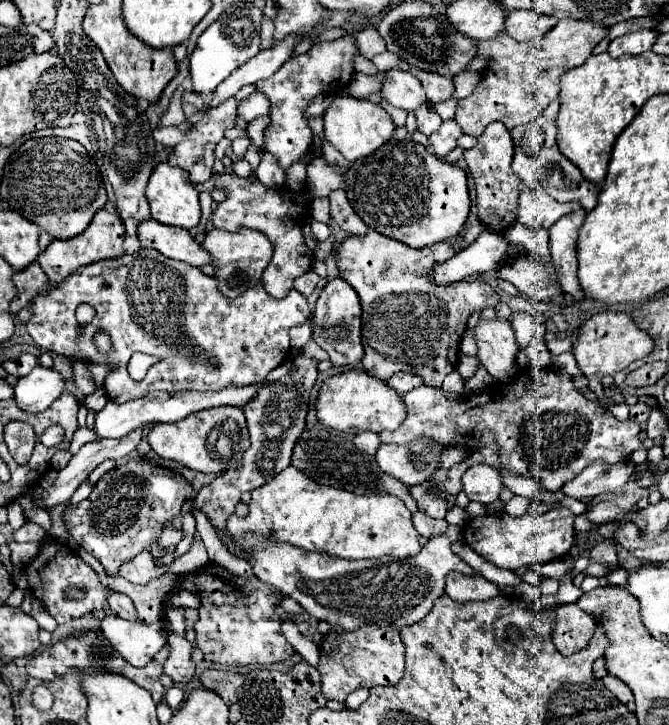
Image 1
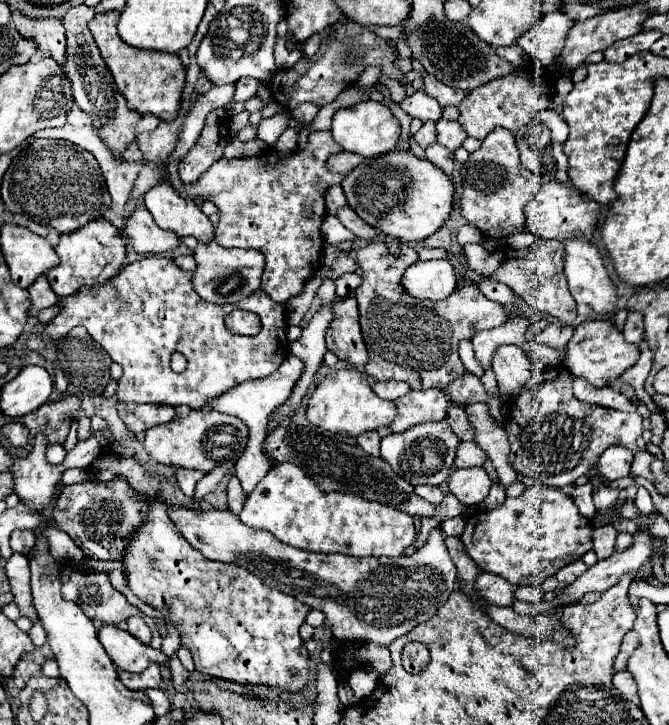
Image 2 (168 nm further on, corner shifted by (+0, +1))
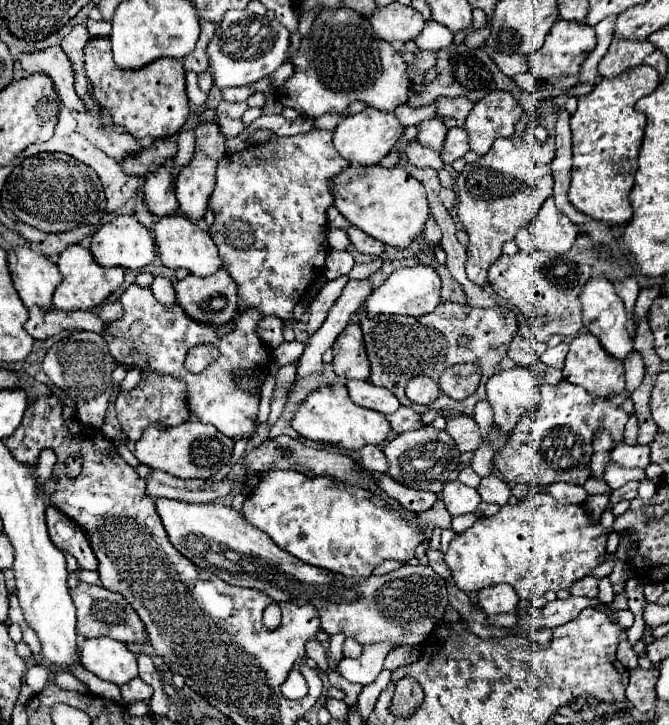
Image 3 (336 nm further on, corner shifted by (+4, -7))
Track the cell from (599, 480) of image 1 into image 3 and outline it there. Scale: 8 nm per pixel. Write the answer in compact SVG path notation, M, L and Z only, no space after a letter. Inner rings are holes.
M622 442L612 450L610 458L626 468L646 468L650 464L650 446Z

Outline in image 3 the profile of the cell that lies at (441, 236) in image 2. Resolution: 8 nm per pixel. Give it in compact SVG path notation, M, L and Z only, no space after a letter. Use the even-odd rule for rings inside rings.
M428 216L428 220L426 220L424 238L426 238L426 242L430 242L430 244L438 244L440 238L442 238L442 232L440 232L440 228L438 228L438 224L436 224L436 220L434 220L432 216Z

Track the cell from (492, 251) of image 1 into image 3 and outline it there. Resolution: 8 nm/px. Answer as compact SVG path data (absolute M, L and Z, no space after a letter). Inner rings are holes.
M418 264L412 268L394 270L382 286L378 286L368 300L364 300L364 312L368 318L376 318L378 314L402 314L402 316L424 316L432 312L440 304L440 278L434 268Z

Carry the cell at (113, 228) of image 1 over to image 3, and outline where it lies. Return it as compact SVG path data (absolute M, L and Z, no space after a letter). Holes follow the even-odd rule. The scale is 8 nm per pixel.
M78 244L68 246L58 260L58 270L62 274L62 284L54 292L54 306L58 310L92 310L100 306L112 292L116 292L124 284L124 270L122 268L100 268L92 260L88 248Z

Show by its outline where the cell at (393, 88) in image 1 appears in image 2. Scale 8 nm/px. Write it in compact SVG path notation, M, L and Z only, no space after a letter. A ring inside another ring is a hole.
M414 90L410 96L406 96L402 110L420 120L440 120L442 116L442 106L424 90Z

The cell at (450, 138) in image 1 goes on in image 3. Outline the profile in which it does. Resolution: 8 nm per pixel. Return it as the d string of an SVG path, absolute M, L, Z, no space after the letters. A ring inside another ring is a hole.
M460 126L450 128L448 136L446 136L446 144L444 144L444 152L442 152L442 162L444 164L452 164L454 160L462 158L466 152L470 150L468 144L468 132Z

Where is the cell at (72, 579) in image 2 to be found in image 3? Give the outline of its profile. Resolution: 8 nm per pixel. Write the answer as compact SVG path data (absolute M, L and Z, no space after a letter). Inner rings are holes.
M78 584L70 590L70 596L76 606L76 632L84 638L96 638L96 636L108 636L112 640L118 640L122 644L144 644L146 642L146 628L136 610L124 600L122 594L110 592L102 586L92 584Z

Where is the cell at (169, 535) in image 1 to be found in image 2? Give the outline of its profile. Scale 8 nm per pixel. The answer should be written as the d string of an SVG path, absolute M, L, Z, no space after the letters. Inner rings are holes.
M178 508L170 518L182 536L208 560L240 564L268 586L296 596L312 610L324 612L324 626L338 640L374 640L388 646L432 618L454 590L456 566L448 548L444 548L442 528L432 528L424 546L412 556L352 558L294 548L266 530L246 526L230 510L194 514L190 508Z

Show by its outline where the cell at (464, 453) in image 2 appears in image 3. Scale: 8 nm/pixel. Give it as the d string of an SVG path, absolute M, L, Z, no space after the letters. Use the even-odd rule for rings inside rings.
M466 466L466 468L458 474L458 480L460 480L462 484L466 484L466 486L472 486L472 488L476 488L476 486L480 484L480 476L478 476L470 466Z

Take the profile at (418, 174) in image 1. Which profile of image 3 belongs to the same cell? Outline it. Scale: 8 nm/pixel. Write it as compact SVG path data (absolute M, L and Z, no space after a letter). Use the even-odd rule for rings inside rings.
M350 166L332 178L330 190L334 194L334 206L352 226L396 248L410 246L422 234L430 214L424 186L402 166Z

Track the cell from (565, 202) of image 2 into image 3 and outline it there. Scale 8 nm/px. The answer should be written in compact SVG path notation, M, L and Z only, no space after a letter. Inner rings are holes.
M548 198L548 202L544 202L544 208L542 208L540 214L536 216L536 220L534 220L528 228L522 228L522 230L518 232L518 236L516 236L514 242L516 242L518 248L524 250L524 252L556 252L556 254L560 254L560 252L566 252L566 250L572 248L576 236L578 236L576 224L572 224L572 222L568 220L568 216L564 216L564 214L556 208L554 200Z

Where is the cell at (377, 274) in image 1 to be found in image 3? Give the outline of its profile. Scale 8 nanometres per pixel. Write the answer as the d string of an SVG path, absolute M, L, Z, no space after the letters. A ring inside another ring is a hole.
M446 302L446 304L438 304L434 312L420 316L420 318L378 316L376 320L368 320L362 310L356 312L356 316L360 318L360 326L364 332L364 342L366 342L366 352L368 352L370 366L372 366L370 382L376 386L384 386L384 388L392 390L402 406L410 406L418 414L434 409L440 412L451 412L452 416L464 414L472 416L476 402L486 400L484 385L486 380L494 374L494 368L502 362L502 358L506 358L508 346L518 332L516 314L506 306L472 308L472 306ZM462 336L468 336L468 346L460 346L458 340ZM460 362L474 362L474 364L480 364L480 368L482 368L482 382L480 382L480 388L476 390L474 396L470 396L468 400L456 402L456 400L441 393L430 406L418 406L406 398L404 388L412 376L426 374L426 376L438 380L438 376L442 374L444 368L460 364Z

